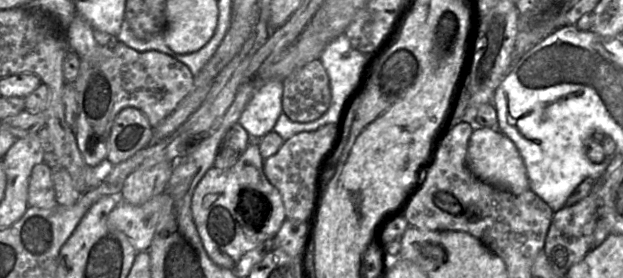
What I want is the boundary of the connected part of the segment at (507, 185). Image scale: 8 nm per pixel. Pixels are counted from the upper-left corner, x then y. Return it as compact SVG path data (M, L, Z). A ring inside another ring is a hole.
M475 127L469 140L467 166L471 173L494 187L515 195L529 190L526 167L514 142L498 129Z

